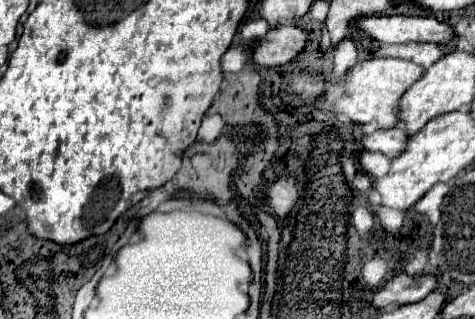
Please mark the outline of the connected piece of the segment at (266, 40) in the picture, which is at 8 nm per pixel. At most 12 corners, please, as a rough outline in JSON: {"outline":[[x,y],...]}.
{"outline":[[272,28],[256,46],[254,62],[276,68],[292,62],[308,32]]}

